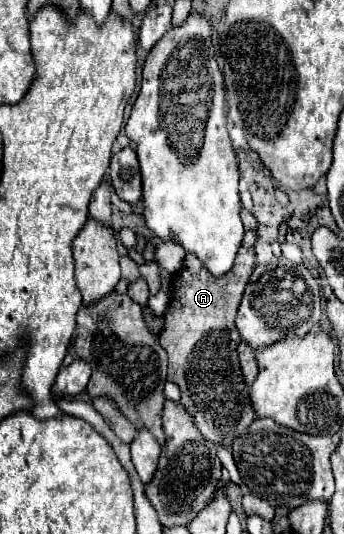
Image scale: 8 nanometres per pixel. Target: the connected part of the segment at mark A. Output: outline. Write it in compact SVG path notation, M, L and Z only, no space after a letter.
M241 210L241 220L245 226L245 238L239 248L239 256L231 268L231 272L223 276L211 276L195 256L187 256L181 272L173 278L173 298L169 302L169 308L163 316L165 330L163 336L159 334L161 346L169 354L169 372L167 378L181 388L181 404L191 412L195 418L195 426L203 432L203 436L215 444L229 446L253 420L255 412L249 402L249 388L243 384L243 376L239 372L239 360L237 360L237 346L239 346L239 332L235 328L235 316L237 308L243 296L243 290L247 286L247 280L255 268L255 240L257 240L257 220L251 212Z

